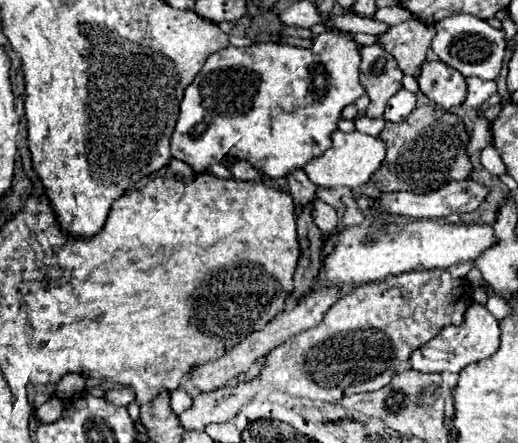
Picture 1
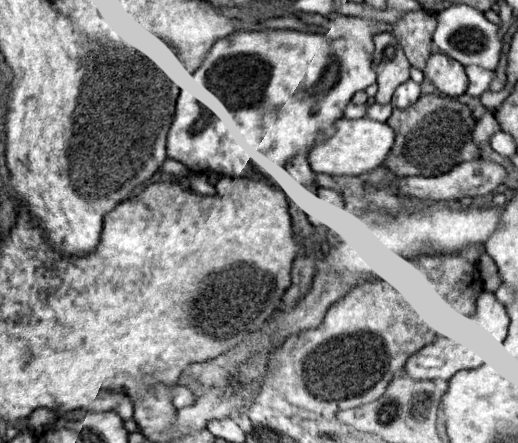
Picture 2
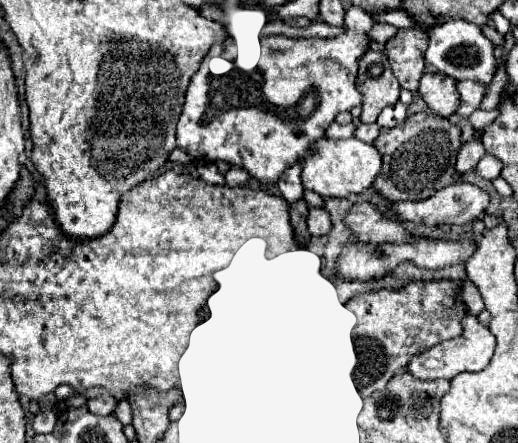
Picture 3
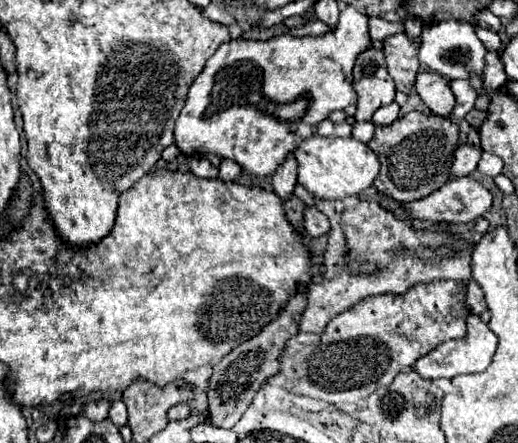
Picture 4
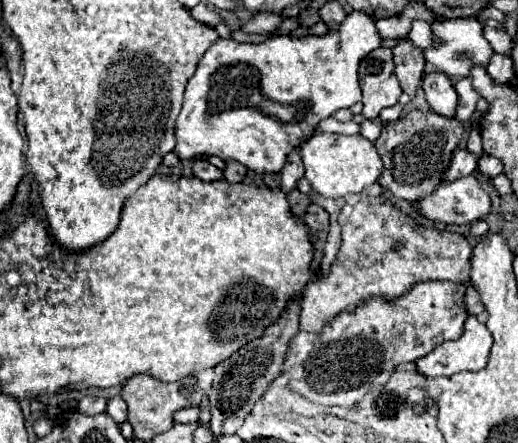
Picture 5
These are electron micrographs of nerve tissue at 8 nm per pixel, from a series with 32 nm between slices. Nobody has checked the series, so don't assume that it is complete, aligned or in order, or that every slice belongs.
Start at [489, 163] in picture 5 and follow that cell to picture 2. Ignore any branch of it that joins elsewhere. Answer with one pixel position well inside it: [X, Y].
[502, 142]

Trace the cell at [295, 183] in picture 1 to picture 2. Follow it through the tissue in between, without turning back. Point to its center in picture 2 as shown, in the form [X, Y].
[298, 170]

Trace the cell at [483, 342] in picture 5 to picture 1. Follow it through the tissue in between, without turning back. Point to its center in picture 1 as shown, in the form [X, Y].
[478, 338]

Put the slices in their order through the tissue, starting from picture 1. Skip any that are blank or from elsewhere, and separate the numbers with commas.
1, 2, 3, 4, 5

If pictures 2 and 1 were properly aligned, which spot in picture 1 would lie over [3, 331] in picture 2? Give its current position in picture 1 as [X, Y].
[8, 317]

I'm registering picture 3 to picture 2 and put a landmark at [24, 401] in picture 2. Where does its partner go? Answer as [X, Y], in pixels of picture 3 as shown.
[46, 376]

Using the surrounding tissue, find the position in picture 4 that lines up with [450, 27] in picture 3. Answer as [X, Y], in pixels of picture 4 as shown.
[443, 28]

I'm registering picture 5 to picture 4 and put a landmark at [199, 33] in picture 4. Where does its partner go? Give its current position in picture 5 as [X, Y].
[189, 32]

